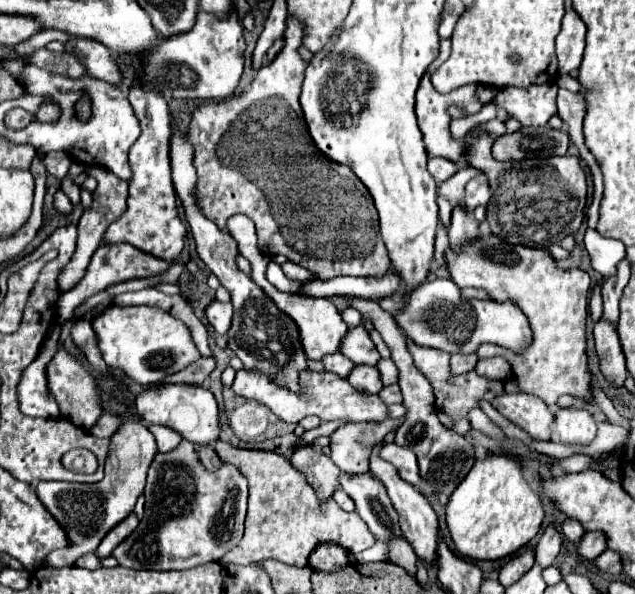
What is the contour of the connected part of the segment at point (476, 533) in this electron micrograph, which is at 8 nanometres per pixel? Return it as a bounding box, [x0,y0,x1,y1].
[447,455,541,559]

